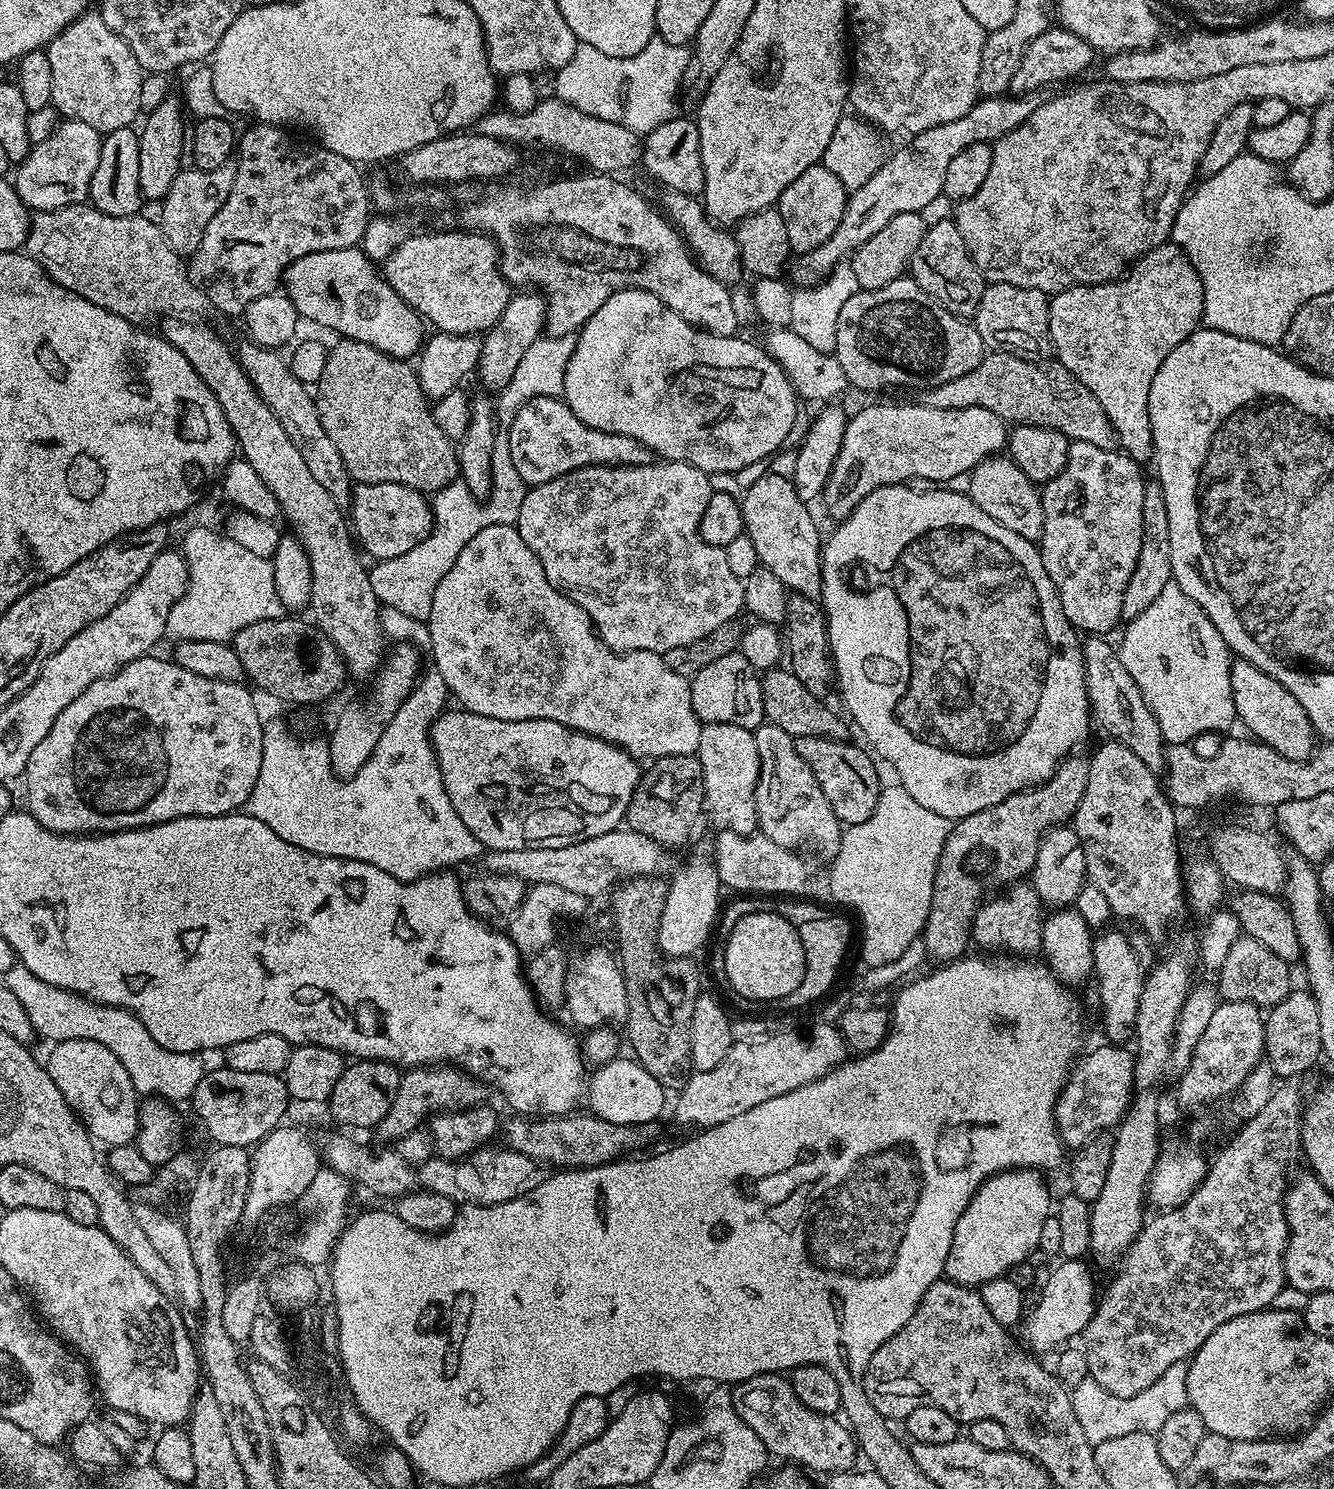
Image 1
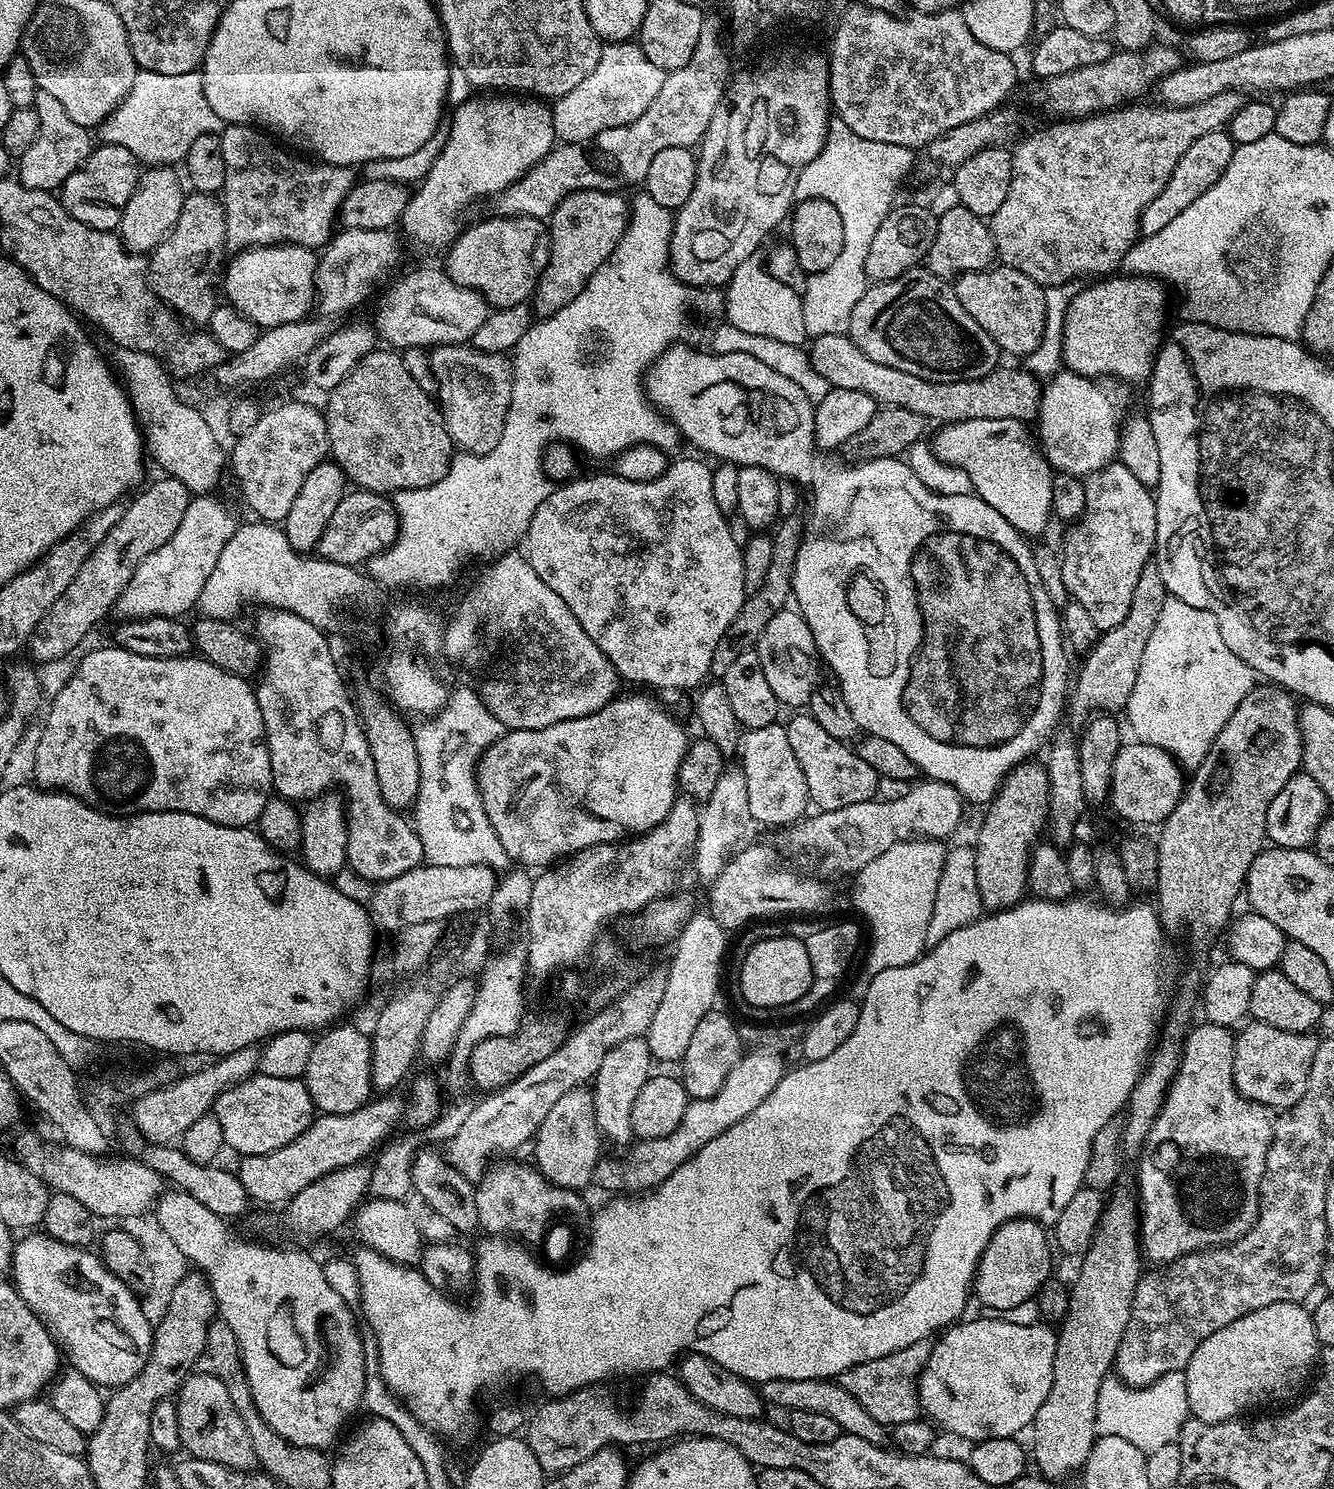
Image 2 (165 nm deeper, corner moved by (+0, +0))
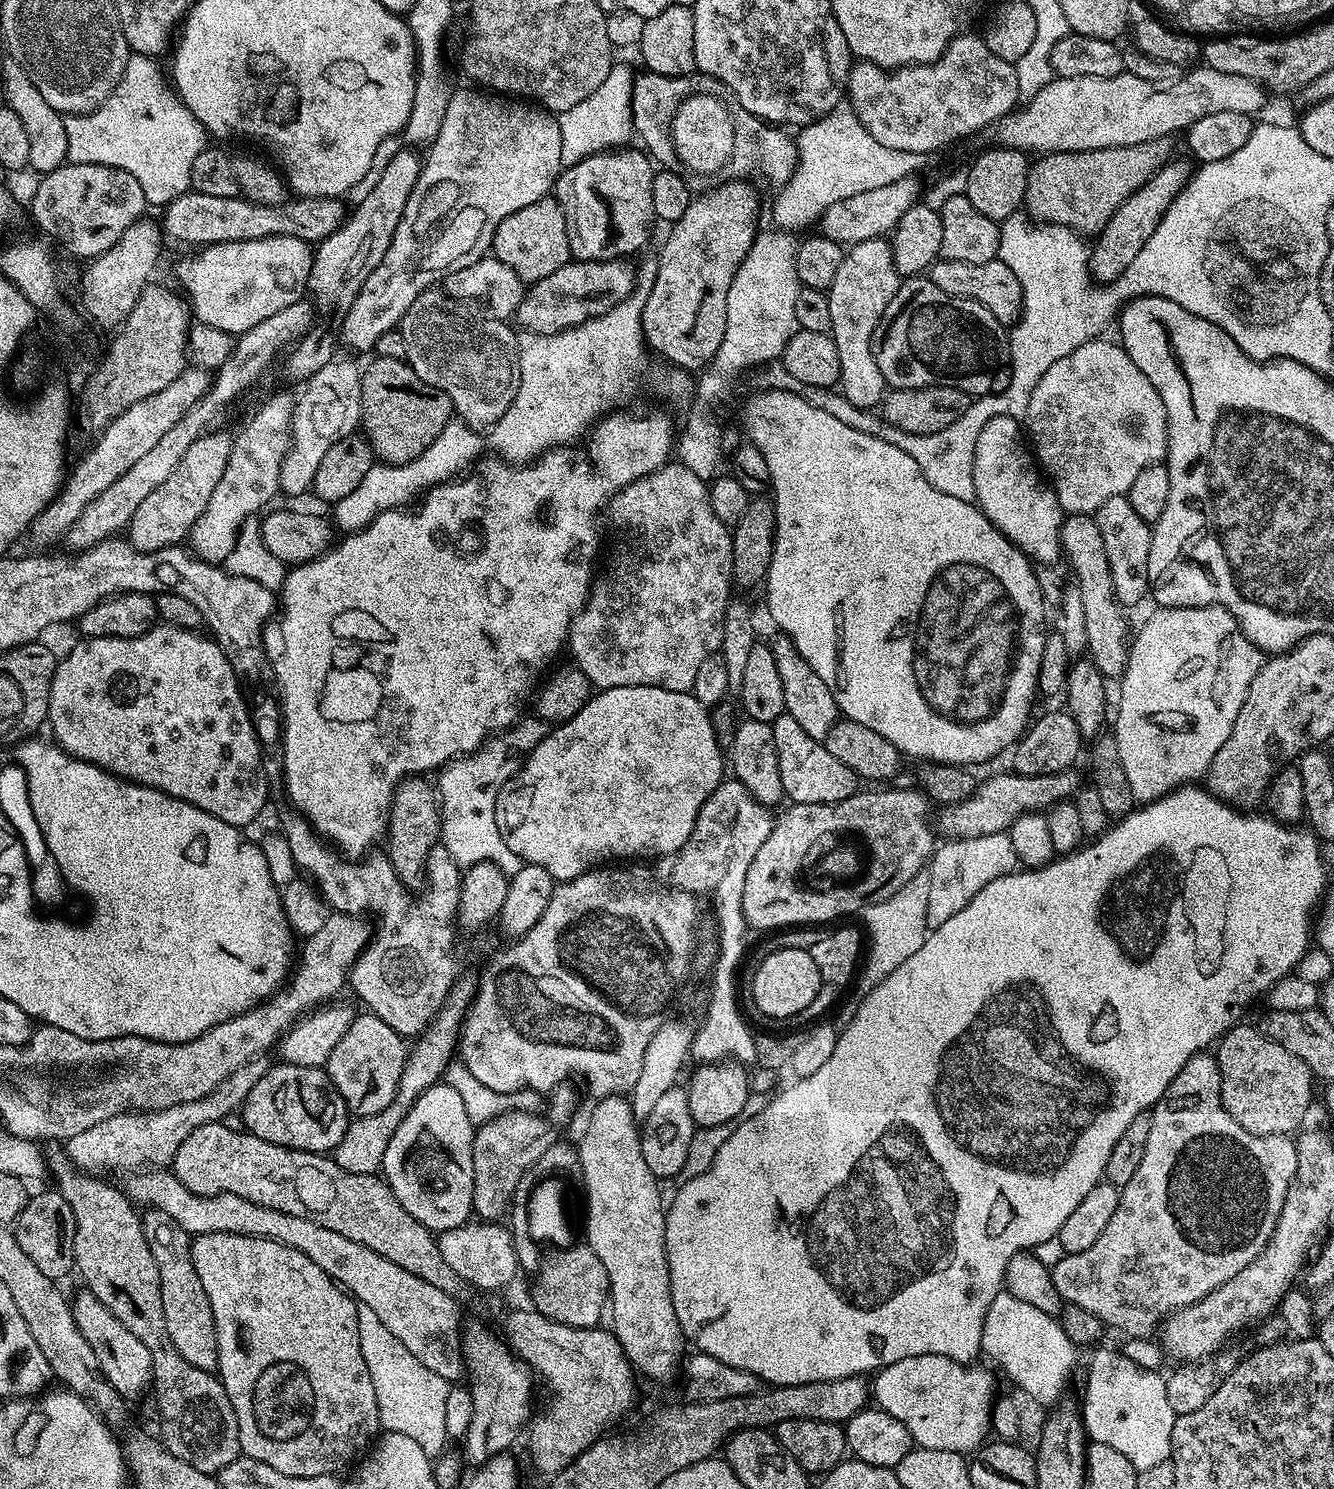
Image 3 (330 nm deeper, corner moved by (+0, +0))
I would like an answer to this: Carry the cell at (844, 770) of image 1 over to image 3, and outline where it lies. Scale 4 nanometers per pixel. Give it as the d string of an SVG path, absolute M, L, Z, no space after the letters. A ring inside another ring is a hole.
M790 715L773 720L774 750L778 750L778 774L782 774L785 797L793 804L829 804L842 802L858 790L858 777L846 762L838 762L819 740L810 738Z

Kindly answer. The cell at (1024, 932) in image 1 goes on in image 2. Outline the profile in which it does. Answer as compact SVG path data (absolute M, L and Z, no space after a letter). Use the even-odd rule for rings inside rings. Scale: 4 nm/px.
M1029 758L1008 771L1004 781L1000 783L1000 789L987 805L988 813L985 814L984 821L981 822L980 829L976 832L974 851L976 873L978 874L978 894L980 903L985 909L1013 908L1015 904L1025 899L1028 892L1028 862L1032 858L1033 848L1043 837L1040 835L1045 835L1048 822L1048 790L1050 787L1048 770L1041 761L1040 764L1038 761L1039 759Z

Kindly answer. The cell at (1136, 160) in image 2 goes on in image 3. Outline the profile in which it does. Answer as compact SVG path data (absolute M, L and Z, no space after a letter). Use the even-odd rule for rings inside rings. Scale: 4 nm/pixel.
M1171 139L1138 146L1118 146L1089 152L1050 152L1031 165L1023 207L1033 221L1061 224L1085 238L1095 237L1110 222L1114 210L1130 198L1173 155Z

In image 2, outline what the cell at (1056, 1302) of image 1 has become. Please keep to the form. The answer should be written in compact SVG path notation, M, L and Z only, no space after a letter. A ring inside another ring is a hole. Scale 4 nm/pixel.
M1003 1318L994 1319L996 1320L965 1319L951 1325L939 1337L941 1340L932 1344L932 1353L928 1355L928 1361L920 1375L918 1391L923 1415L933 1425L941 1429L944 1427L950 1435L968 1440L967 1442L1019 1437L1019 1432L1031 1425L1042 1402L1046 1402L1046 1394L1050 1394L1050 1382L1054 1382L1057 1329L1044 1322L1015 1324L1006 1322Z

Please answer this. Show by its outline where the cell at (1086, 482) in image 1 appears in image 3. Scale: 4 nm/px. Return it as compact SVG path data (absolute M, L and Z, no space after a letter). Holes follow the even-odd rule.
M1127 496L1110 498L1094 513L1098 530L1102 530L1102 542L1106 542L1106 558L1110 558L1110 574L1116 598L1121 605L1136 604L1149 591L1148 555L1152 541L1152 529L1142 518L1138 518L1134 506Z

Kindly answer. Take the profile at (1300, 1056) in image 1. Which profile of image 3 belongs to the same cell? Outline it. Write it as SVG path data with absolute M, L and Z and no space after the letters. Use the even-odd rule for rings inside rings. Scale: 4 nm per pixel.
M1241 1022L1220 1037L1214 1055L1220 1071L1220 1097L1230 1118L1234 1118L1238 1126L1259 1136L1286 1136L1301 1127L1299 1124L1312 1104L1314 1077L1312 1069L1302 1062L1302 1058L1298 1058L1298 1054L1290 1054L1286 1046L1278 1046L1278 1042L1271 1040L1259 1027L1251 1028L1248 1022Z

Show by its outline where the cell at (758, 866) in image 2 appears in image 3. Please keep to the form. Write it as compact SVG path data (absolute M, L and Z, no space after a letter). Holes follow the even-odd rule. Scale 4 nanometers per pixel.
M884 786L881 792L864 792L864 790L857 790L850 798L842 798L842 802L830 802L829 804L793 804L787 805L788 809L784 813L775 817L770 834L756 854L754 854L754 860L750 862L750 868L746 874L746 884L742 890L742 914L744 920L748 923L749 929L756 930L756 928L768 928L764 930L787 930L793 926L824 926L827 920L836 920L839 916L848 916L851 912L859 913L861 909L865 907L869 902L875 900L885 900L890 898L890 894L898 894L898 890L902 890L902 886L906 886L906 882L910 882L910 878L914 878L914 874L925 871L926 865L932 858L934 851L934 843L932 844L932 828L928 825L928 806L930 807L930 800L928 796L924 794L919 787L913 786L913 788L888 788L892 786ZM842 826L848 826L848 828L854 828L854 830L864 830L868 840L870 840L870 850L874 852L874 860L872 860L872 870L868 874L868 880L864 880L862 884L858 886L852 886L848 890L836 890L836 892L830 892L830 894L808 894L808 892L800 892L796 886L794 886L794 868L798 864L798 860L802 858L802 852L818 838L822 836L824 832L828 830L836 830L836 828L842 828Z

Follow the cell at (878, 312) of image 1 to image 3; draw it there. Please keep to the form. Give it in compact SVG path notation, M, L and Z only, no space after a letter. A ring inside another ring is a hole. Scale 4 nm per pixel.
M927 275L907 277L901 283L900 289L894 294L894 298L890 302L890 306L886 306L886 310L882 314L880 324L876 327L876 338L872 349L874 350L874 358L878 362L878 370L882 370L882 378L885 385L889 389L899 390L902 388L929 388L930 386L954 386L958 390L968 393L969 397L979 398L982 396L990 396L1004 389L1010 379L1010 365L1012 355L1010 354L1010 346L1008 345L1009 329L1005 325L998 322L998 318L994 318L994 314L990 314L990 310L986 310L986 306L978 306L978 302L967 300L961 296L951 296L942 290L938 290L938 286L934 286L934 282Z

